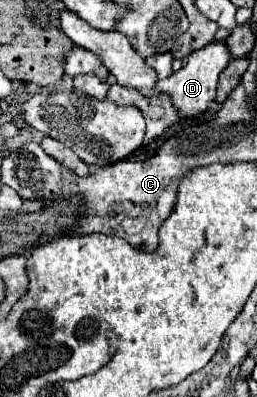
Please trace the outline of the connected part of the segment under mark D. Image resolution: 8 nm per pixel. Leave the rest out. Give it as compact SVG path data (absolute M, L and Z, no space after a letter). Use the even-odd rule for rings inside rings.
M212 41L208 45L204 45L202 49L194 51L188 59L186 65L172 73L168 79L162 79L160 83L156 83L156 89L160 89L162 93L168 93L174 101L174 107L180 111L182 117L194 117L200 115L202 111L206 111L210 107L210 103L214 101L216 95L216 83L218 83L218 75L220 71L228 65L230 55L228 55L228 45L224 41Z

